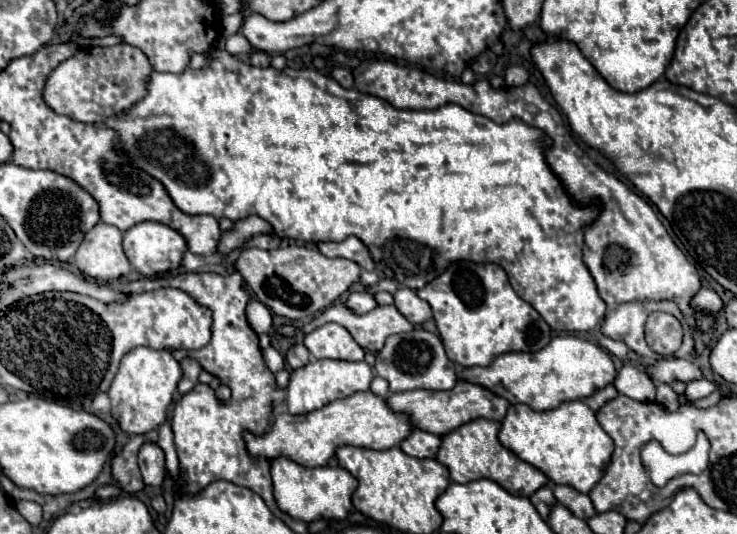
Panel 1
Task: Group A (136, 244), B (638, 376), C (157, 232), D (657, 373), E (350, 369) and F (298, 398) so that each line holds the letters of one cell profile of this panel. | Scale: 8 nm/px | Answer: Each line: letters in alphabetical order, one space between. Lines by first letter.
A C
B
D
E F

